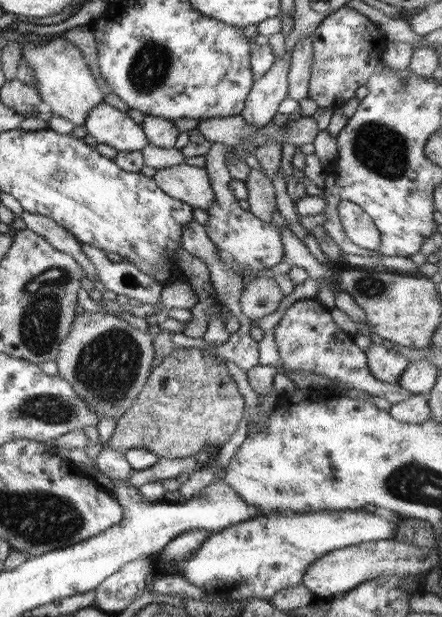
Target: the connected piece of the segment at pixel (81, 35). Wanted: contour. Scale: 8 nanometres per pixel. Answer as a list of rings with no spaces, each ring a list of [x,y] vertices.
[[[86,23],[74,28],[68,29],[61,35],[56,35],[56,37],[63,37],[68,42],[72,42],[84,56],[86,60],[86,65],[90,69],[90,72],[94,76],[98,87],[103,93],[103,96],[108,94],[110,91],[109,84],[102,78],[99,69],[99,61],[96,50],[96,40],[94,35],[94,30],[92,24]]]

